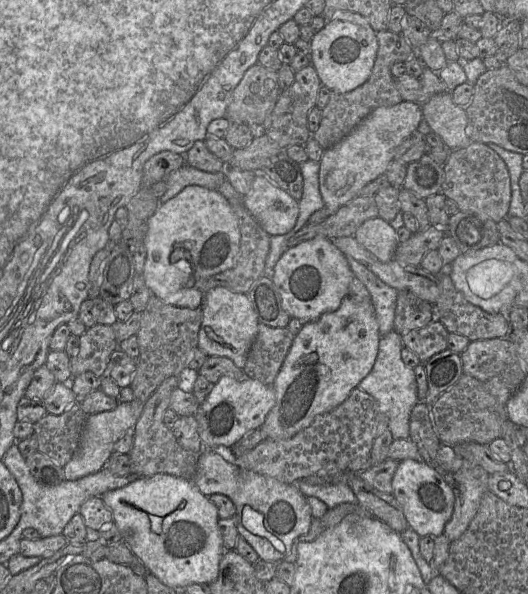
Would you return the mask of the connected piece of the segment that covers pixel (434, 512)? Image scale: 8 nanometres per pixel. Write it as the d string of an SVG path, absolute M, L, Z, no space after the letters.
M401 460L392 479L392 489L408 526L420 537L444 533L444 526L453 512L455 496L453 488L432 467L423 461Z

